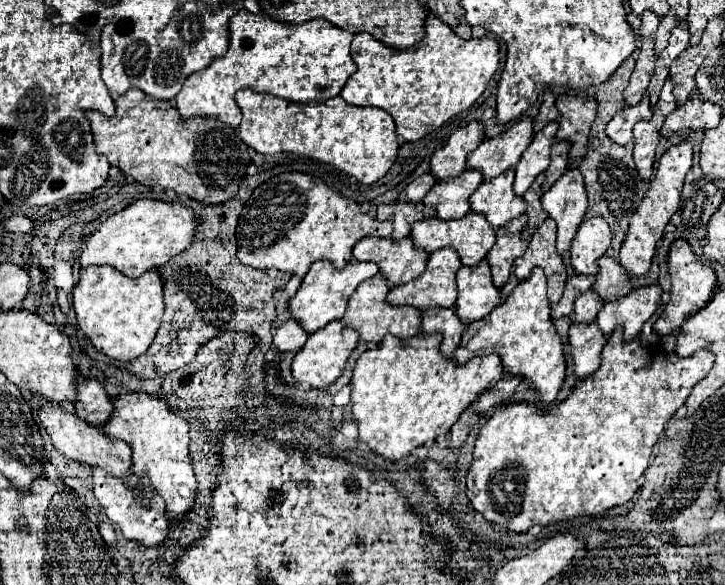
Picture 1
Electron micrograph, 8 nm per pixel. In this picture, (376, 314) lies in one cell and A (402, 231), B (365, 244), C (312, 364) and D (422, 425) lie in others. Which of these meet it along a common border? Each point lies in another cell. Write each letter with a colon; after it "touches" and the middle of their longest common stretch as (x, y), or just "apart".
A: apart
B: touches (385, 279)
C: touches (351, 328)
D: touches (397, 338)

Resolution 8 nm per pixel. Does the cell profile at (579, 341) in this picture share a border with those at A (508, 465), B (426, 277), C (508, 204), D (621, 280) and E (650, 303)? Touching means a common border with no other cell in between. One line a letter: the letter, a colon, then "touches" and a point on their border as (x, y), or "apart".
A: touches (599, 363)
B: apart
C: apart
D: apart
E: touches (600, 330)

